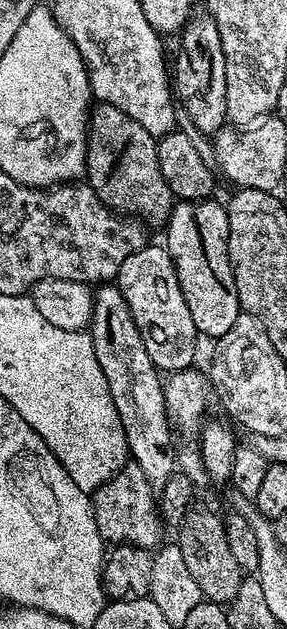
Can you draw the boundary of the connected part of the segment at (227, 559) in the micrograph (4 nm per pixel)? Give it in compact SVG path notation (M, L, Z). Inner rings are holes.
M192 508L188 510L185 520L178 523L177 530L177 545L185 560L185 568L189 568L189 576L197 580L197 588L201 588L204 599L220 604L231 603L233 596L237 596L237 588L241 588L245 571L230 551L224 519L219 519L211 510Z

